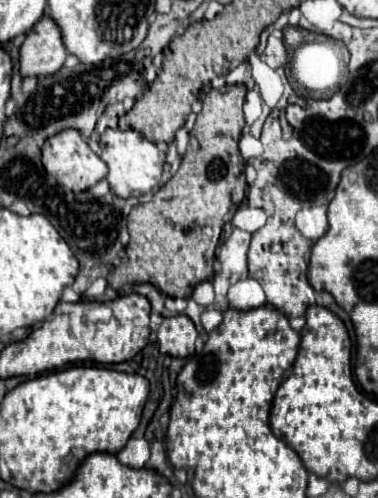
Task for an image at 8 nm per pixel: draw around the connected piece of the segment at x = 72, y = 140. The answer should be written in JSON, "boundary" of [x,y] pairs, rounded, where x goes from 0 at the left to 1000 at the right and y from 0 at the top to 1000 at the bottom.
{"boundary":[[[167,261],[161,269],[146,269],[140,277],[119,281],[114,335],[122,349],[135,349],[161,373],[193,386],[220,386],[283,353],[283,329],[230,293],[230,285],[214,269],[204,269],[204,261]]]}

